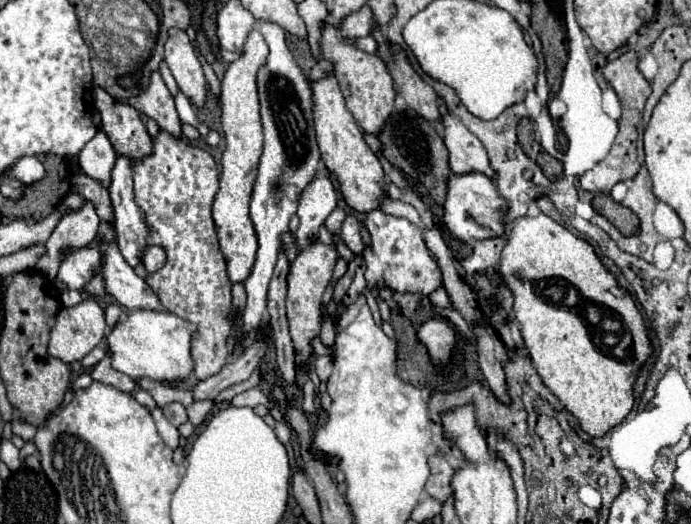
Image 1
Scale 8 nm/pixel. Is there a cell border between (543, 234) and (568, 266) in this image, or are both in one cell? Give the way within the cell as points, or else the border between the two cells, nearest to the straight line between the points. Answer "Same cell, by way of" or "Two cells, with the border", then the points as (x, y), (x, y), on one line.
Same cell, by way of (559, 246)

